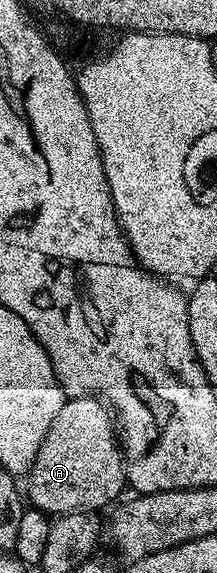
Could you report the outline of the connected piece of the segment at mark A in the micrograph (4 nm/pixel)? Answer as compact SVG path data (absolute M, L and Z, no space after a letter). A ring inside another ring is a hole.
M75 396L64 401L61 412L51 425L51 430L35 453L35 460L29 467L25 482L25 498L36 510L42 510L48 516L73 514L76 512L99 512L119 493L125 490L125 455L117 437L117 426L102 401L91 396Z

